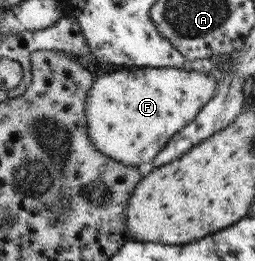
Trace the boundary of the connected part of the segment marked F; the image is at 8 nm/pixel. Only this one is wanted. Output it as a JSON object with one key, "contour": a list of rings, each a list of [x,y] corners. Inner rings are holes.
{"contour":[[[127,67],[94,78],[90,94],[85,98],[85,112],[83,112],[87,121],[87,135],[97,151],[123,165],[142,167],[145,174],[149,170],[151,159],[157,155],[159,149],[163,148],[179,129],[191,122],[199,109],[214,96],[217,81],[203,72],[173,67],[137,67],[133,70],[125,68]]]}

